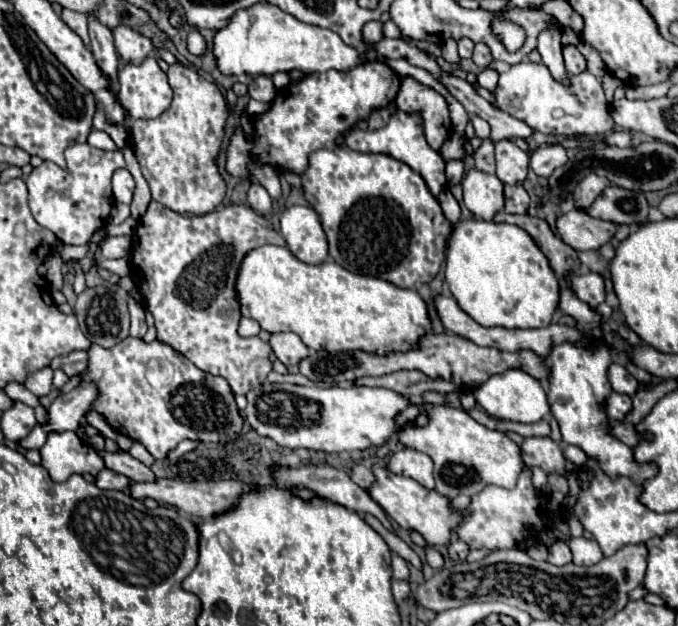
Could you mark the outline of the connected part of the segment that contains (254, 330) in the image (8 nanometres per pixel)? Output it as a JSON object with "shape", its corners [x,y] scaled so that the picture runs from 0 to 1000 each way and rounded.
{"shape":[[[357,508],[351,530],[354,530],[354,537],[378,537],[383,530],[383,518],[372,508]]]}

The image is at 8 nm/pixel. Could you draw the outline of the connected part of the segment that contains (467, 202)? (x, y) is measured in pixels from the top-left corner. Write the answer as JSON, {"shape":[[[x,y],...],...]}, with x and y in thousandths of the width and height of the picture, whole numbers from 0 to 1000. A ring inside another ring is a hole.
{"shape":[[[696,268],[681,284],[681,304],[684,304],[684,329],[702,348],[726,351],[726,345],[743,332],[740,291],[729,278],[717,278]]]}

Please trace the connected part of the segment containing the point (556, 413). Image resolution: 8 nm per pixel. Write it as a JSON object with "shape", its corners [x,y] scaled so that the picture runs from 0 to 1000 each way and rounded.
{"shape":[[[841,546],[823,550],[814,556],[808,569],[811,585],[811,620],[808,620],[808,645],[814,665],[826,681],[829,703],[835,709],[853,712],[864,722],[867,732],[879,738],[885,751],[891,751],[900,764],[932,764],[938,770],[950,770],[968,760],[968,744],[944,744],[932,732],[932,716],[917,709],[900,690],[900,674],[894,661],[894,636],[903,626],[894,591],[900,585],[900,559],[894,553],[882,553],[879,559],[853,556]]]}

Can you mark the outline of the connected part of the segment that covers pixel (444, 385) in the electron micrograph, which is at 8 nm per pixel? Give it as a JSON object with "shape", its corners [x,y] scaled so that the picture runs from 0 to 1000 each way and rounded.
{"shape":[[[590,591],[590,594],[578,594],[569,601],[558,601],[558,604],[531,604],[531,607],[525,607],[525,613],[575,620],[614,642],[619,642],[622,626],[628,626],[628,623],[643,623],[652,629],[673,623],[673,617],[667,617],[667,610],[655,610],[652,604],[631,604],[628,597],[619,597],[619,591]]]}

